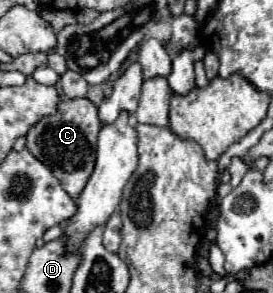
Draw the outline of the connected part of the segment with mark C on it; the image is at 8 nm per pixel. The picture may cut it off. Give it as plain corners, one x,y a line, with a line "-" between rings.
63,99
55,115
43,117
27,131
27,149
53,171
67,195
77,199
95,167
99,129
101,121
97,119
97,107
89,99

